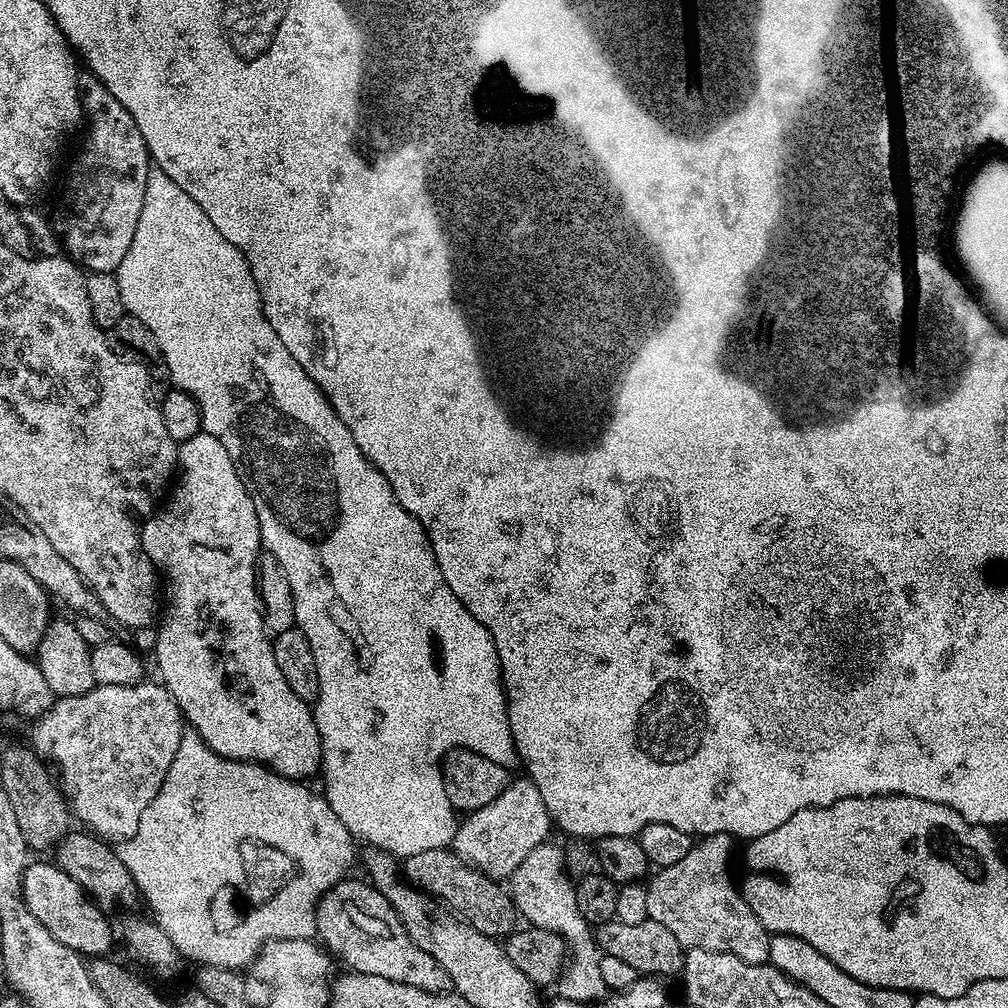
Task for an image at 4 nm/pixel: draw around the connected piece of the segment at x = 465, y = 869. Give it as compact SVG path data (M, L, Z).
M448 848L422 850L422 854L407 857L402 864L402 876L407 883L425 891L457 917L463 918L474 930L493 938L507 938L517 931L518 913L511 895L499 883L463 863Z

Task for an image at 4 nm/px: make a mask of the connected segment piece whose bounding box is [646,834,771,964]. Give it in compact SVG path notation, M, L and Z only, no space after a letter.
M714 834L697 839L692 849L674 866L659 869L647 885L648 919L666 926L685 950L701 948L729 952L747 964L769 963L770 934L758 922L744 893L732 881L728 867L732 864L733 837Z

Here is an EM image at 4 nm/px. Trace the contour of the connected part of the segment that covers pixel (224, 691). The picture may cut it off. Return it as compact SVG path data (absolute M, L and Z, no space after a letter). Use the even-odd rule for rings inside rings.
M203 430L196 433L195 436L190 437L190 439L183 441L179 445L178 448L178 479L175 481L174 487L171 489L172 497L169 498L168 501L165 499L163 501L162 507L157 511L155 514L147 517L143 521L142 527L140 529L140 547L142 551L148 555L148 559L152 561L153 565L162 573L162 580L168 583L168 605L163 605L162 608L162 619L159 621L158 624L158 631L156 634L156 647L154 649L154 655L156 655L156 668L160 671L159 679L162 681L162 684L167 688L169 694L175 700L177 706L180 708L180 716L183 717L185 721L187 719L190 723L191 731L197 732L200 737L204 740L204 744L210 751L215 752L217 756L229 761L229 762L255 762L257 764L264 765L265 768L271 768L273 772L278 773L279 776L285 776L288 780L294 780L297 782L303 781L305 778L304 776L312 776L315 774L317 775L318 769L321 767L322 764L322 753L320 751L320 735L318 734L318 730L316 729L316 717L314 715L313 709L309 707L305 701L301 700L298 694L294 694L294 690L290 690L290 686L286 682L286 678L282 674L282 670L278 666L278 662L274 658L274 654L272 653L272 640L270 639L269 633L266 631L264 627L264 617L262 615L262 605L260 603L260 593L258 591L258 557L261 555L262 552L262 545L260 542L260 527L258 526L258 514L256 513L256 502L253 496L253 493L250 491L249 485L246 483L244 485L244 480L242 477L236 473L236 464L232 461L232 456L228 453L228 448L226 445L220 441L221 437L219 435L213 434L211 432L205 432Z

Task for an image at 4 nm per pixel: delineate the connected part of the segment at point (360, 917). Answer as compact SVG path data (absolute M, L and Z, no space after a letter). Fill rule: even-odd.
M352 879L341 880L316 903L316 936L322 941L323 947L337 961L345 960L353 973L374 974L378 978L421 988L426 992L443 993L449 983L442 966L438 966L430 954L422 951L408 937L383 894L363 879Z

